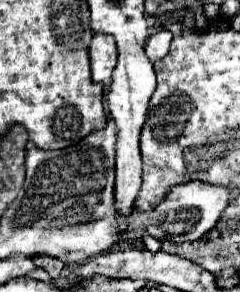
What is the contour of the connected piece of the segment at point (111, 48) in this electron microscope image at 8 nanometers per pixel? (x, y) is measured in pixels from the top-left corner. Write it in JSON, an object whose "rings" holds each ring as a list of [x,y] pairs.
{"rings":[[[94,34],[90,44],[90,66],[94,82],[108,86],[112,82],[112,70],[116,66],[116,42],[110,34]]]}

